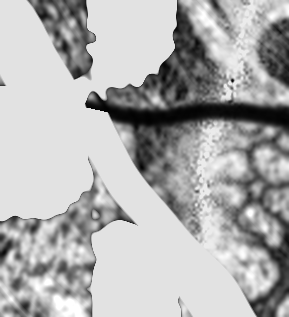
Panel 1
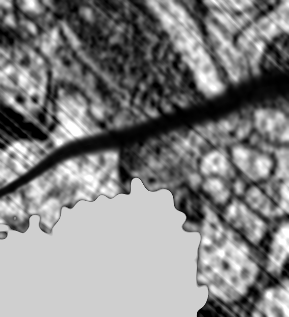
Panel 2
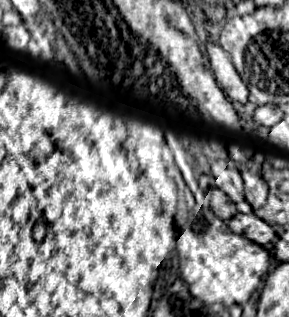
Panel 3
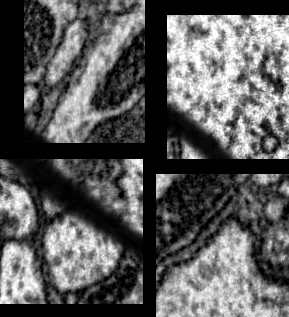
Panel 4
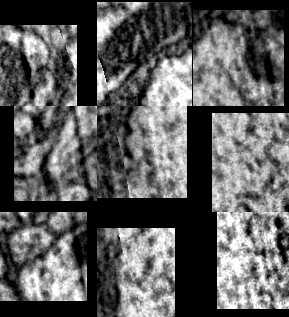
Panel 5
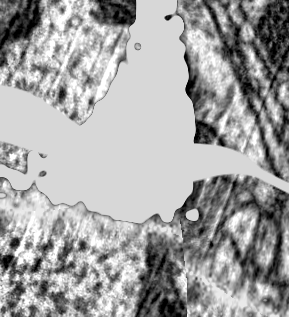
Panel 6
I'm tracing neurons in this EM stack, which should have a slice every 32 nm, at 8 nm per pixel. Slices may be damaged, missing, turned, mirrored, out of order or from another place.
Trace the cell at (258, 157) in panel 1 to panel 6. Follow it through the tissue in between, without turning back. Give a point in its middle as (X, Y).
(264, 255)

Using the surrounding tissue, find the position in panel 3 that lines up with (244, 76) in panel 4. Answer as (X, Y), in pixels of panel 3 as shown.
(69, 154)

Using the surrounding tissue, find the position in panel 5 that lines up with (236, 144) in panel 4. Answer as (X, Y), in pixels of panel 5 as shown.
(252, 240)

